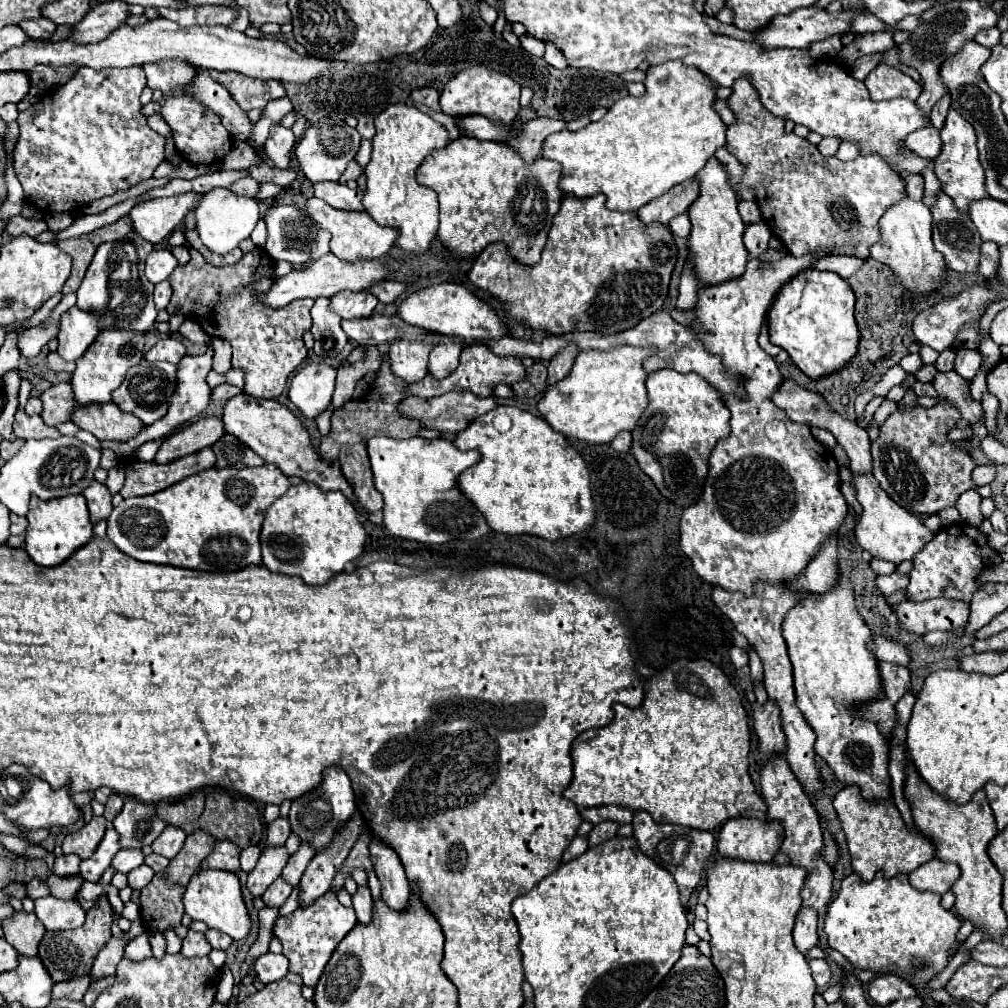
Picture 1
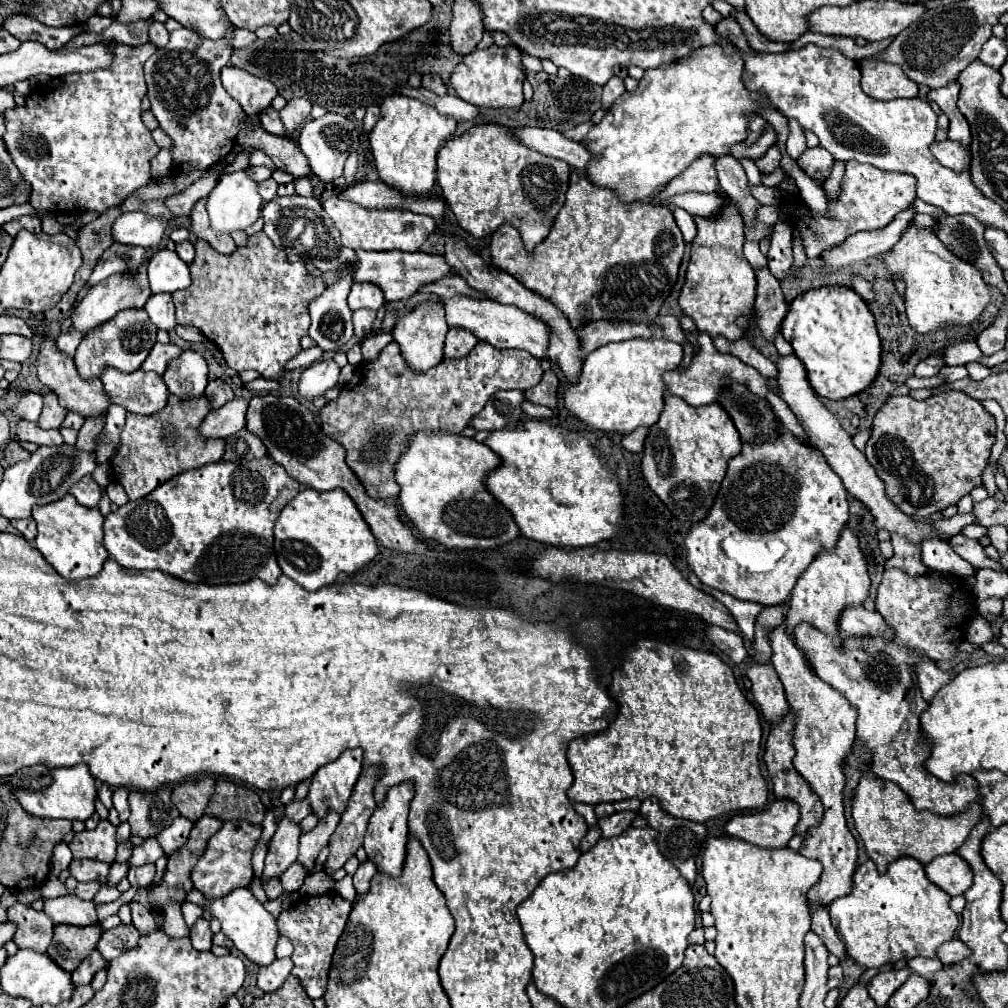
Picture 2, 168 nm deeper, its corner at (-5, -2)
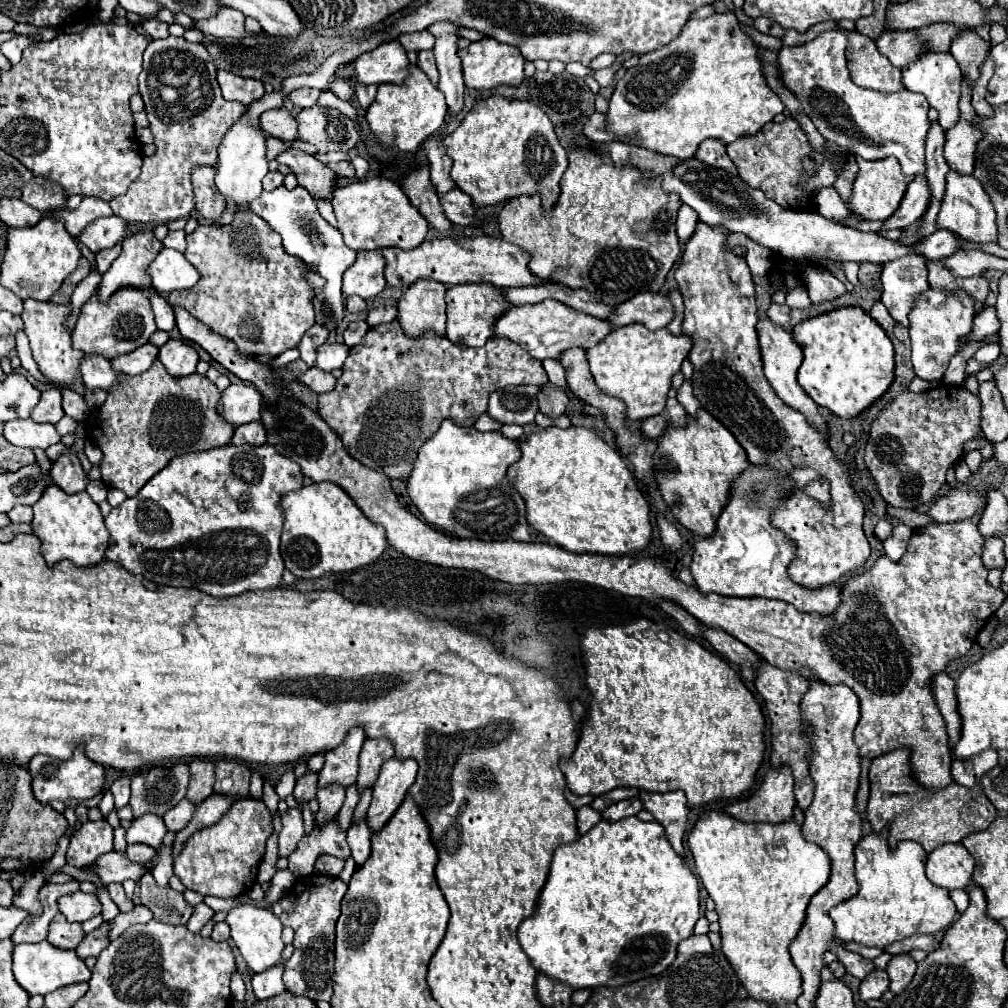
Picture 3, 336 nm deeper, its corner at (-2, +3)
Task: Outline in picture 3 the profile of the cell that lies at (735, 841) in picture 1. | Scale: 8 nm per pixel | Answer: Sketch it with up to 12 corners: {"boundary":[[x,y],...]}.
{"boundary":[[769,768],[751,796],[725,810],[743,822],[793,816],[793,774]]}

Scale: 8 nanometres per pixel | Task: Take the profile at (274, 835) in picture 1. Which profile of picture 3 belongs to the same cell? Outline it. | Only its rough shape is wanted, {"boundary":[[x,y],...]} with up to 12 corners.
{"boundary":[[317,772],[301,776],[293,796],[311,800],[317,794]]}

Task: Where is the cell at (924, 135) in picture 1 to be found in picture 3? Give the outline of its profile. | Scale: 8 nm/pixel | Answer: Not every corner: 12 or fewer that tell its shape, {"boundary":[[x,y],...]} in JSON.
{"boundary":[[971,96],[967,110],[947,130],[945,160],[959,174],[973,174],[983,138]]}

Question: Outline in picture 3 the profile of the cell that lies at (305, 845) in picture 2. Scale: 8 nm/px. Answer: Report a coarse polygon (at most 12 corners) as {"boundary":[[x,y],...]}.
{"boundary":[[331,784],[317,792],[317,822],[327,822],[345,802],[345,786]]}

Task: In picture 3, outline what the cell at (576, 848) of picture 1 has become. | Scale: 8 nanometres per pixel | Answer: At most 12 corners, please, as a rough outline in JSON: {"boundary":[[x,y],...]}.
{"boundary":[[591,806],[577,808],[579,834],[591,830],[601,812]]}

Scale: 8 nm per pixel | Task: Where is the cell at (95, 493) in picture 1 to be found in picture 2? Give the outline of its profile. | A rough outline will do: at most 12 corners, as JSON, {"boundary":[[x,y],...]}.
{"boundary":[[88,475],[72,487],[80,505],[98,507],[102,487]]}

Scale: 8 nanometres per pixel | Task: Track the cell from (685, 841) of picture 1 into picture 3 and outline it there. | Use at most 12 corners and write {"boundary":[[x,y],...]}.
{"boundary":[[681,790],[639,792],[683,856],[687,800]]}

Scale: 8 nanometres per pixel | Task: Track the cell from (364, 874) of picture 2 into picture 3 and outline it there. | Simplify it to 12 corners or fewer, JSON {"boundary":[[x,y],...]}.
{"boundary":[[365,818],[349,826],[351,856],[361,866],[371,854]]}

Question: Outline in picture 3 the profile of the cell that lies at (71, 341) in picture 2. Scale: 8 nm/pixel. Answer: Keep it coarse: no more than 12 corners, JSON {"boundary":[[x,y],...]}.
{"boundary":[[99,272],[81,280],[71,296],[73,314],[67,328],[75,326],[81,306],[101,284]]}

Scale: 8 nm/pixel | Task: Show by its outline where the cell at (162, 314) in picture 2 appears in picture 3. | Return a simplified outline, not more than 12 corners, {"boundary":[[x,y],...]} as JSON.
{"boundary":[[159,292],[149,296],[155,324],[163,332],[175,328],[173,308]]}

